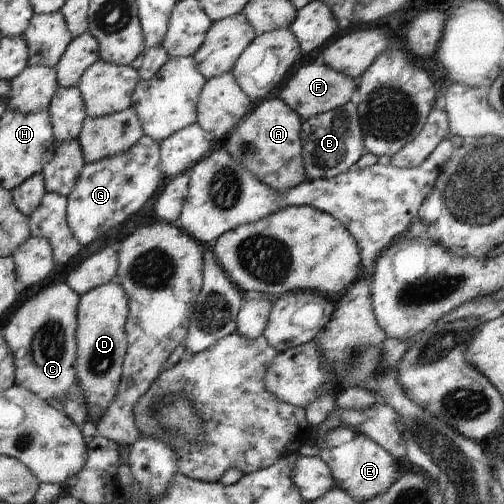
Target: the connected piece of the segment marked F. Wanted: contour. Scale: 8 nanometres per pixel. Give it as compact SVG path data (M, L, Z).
M317 60L310 62L310 64L304 64L288 80L288 84L282 90L280 89L278 98L281 98L282 102L285 102L300 118L307 118L308 120L339 106L344 106L350 101L350 96L357 86L357 81L353 78L336 72Z

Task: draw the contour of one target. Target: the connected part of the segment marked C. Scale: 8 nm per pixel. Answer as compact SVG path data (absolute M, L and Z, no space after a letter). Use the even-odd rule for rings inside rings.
M56 276L56 284L44 283L38 294L24 301L12 314L1 334L12 351L15 366L15 384L28 389L43 401L58 398L64 405L64 413L76 425L87 421L86 402L76 372L76 329L80 295L68 283Z

